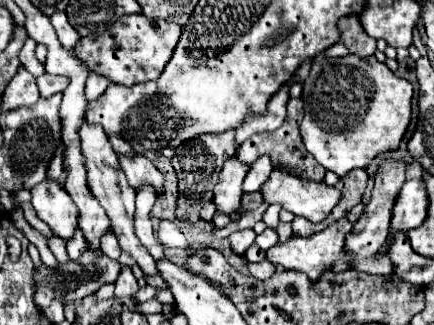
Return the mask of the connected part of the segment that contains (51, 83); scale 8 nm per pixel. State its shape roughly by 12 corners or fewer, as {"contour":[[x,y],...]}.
{"contour":[[43,74],[37,86],[43,98],[63,92],[69,84],[65,76]]}

